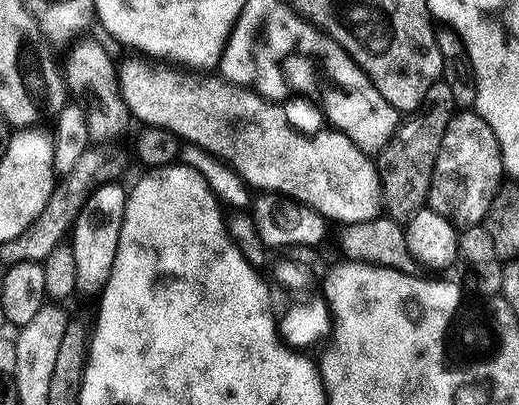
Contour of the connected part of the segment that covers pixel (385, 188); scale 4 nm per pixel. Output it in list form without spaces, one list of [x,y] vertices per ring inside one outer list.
[[[436,81],[428,88],[426,100],[401,123],[390,143],[376,155],[378,179],[382,185],[382,205],[385,213],[399,224],[410,221],[414,213],[427,205],[430,185],[434,175],[436,156],[440,152],[440,140],[454,119],[456,107],[452,100],[452,88],[444,81]]]

